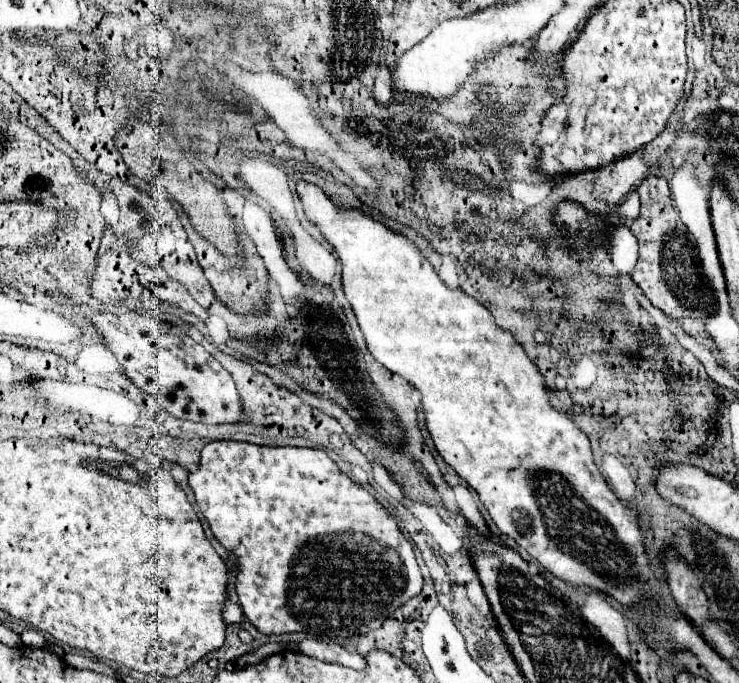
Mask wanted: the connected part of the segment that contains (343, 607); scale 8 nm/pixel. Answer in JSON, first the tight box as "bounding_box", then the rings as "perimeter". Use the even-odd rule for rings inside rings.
{"bounding_box":[189,442,423,638],"perimeter":[[[209,442],[201,452],[201,462],[197,472],[189,474],[189,486],[193,488],[197,506],[205,514],[213,536],[219,540],[223,548],[227,548],[237,560],[237,596],[243,608],[245,618],[263,634],[285,634],[285,632],[307,632],[313,636],[329,636],[329,638],[347,638],[349,634],[367,634],[379,628],[385,618],[389,618],[401,604],[409,598],[417,596],[423,588],[423,576],[417,566],[415,554],[407,538],[401,534],[397,520],[359,484],[355,484],[347,474],[343,474],[337,464],[323,452],[313,448],[265,448],[247,442]],[[297,556],[297,584],[289,586],[291,580],[291,562]]]}

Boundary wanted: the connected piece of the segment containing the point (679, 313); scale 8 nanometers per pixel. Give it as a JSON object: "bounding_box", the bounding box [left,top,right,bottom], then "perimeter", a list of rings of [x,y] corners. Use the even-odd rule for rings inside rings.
{"bounding_box":[631,176,711,318],"perimeter":[[[647,176],[641,182],[641,208],[643,216],[631,224],[631,232],[639,240],[639,262],[633,272],[633,280],[641,286],[647,300],[663,310],[671,318],[707,318],[705,306],[711,304],[711,296],[705,284],[703,268],[699,264],[695,240],[687,234],[687,228],[679,220],[669,196],[669,184],[665,178]]]}

